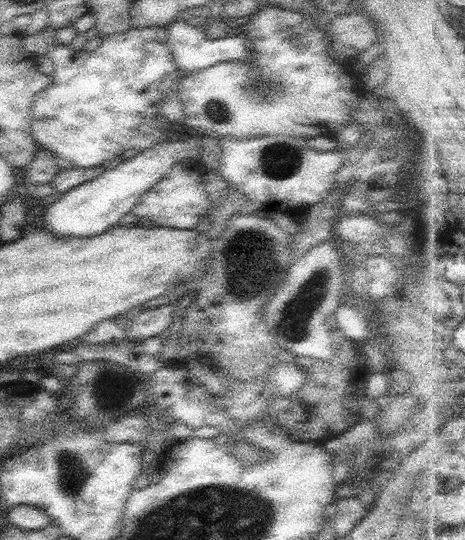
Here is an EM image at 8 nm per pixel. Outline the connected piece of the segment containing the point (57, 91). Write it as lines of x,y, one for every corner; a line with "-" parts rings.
154,26
137,29
131,27
125,32
111,33
111,35
105,35
102,38
101,46
93,51
75,51
73,47
69,45
62,45
62,48
56,52
54,58
52,58
52,65
54,66
53,83
45,90
36,93
35,101
32,106
33,123
32,123
32,134
35,138
39,148
43,148
48,152
53,153
57,157
58,170
68,170
69,168
81,168
91,169
101,167
104,162
109,162
111,158
115,158
118,155
125,153
129,149
138,149
139,153
145,150
160,145
171,143
171,136
177,131
179,125
172,124
160,111
163,96
167,96
169,92
173,90
179,90
181,86
181,73
179,73
179,67
175,63
175,57
171,53
171,49
168,43
168,26

